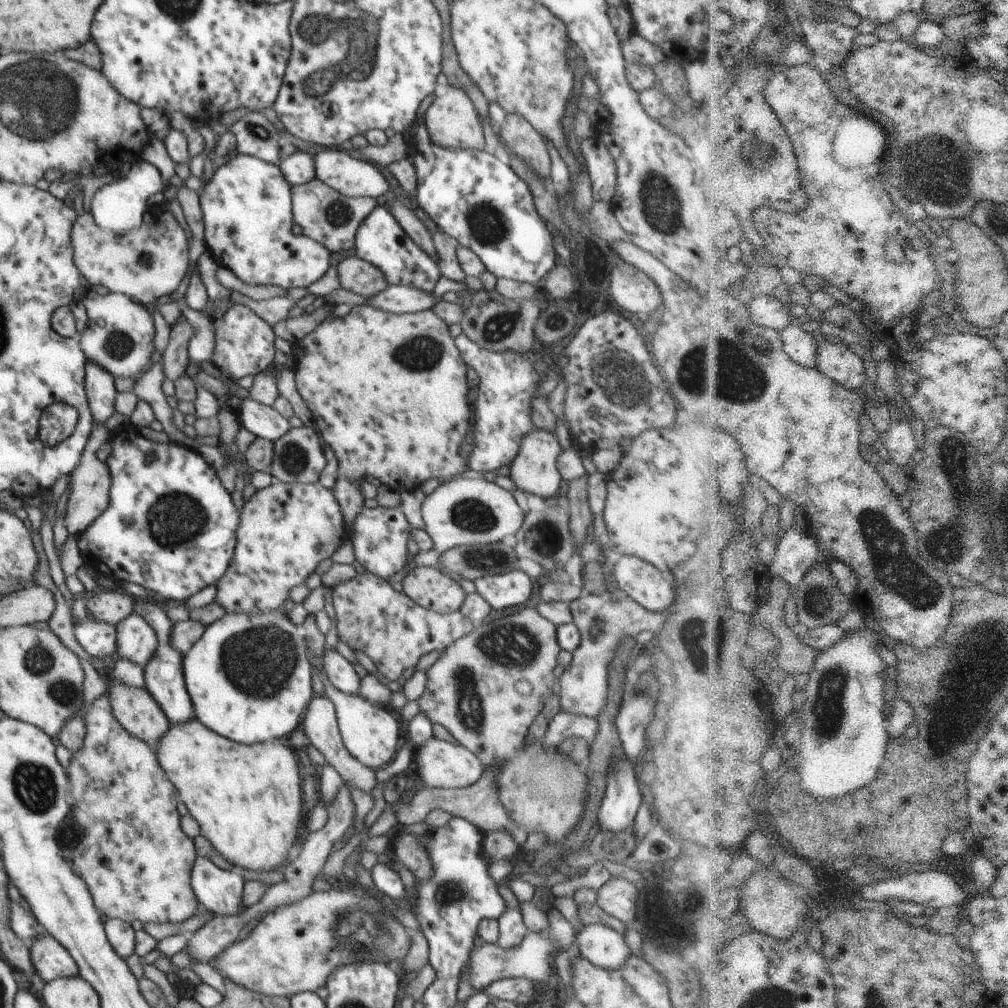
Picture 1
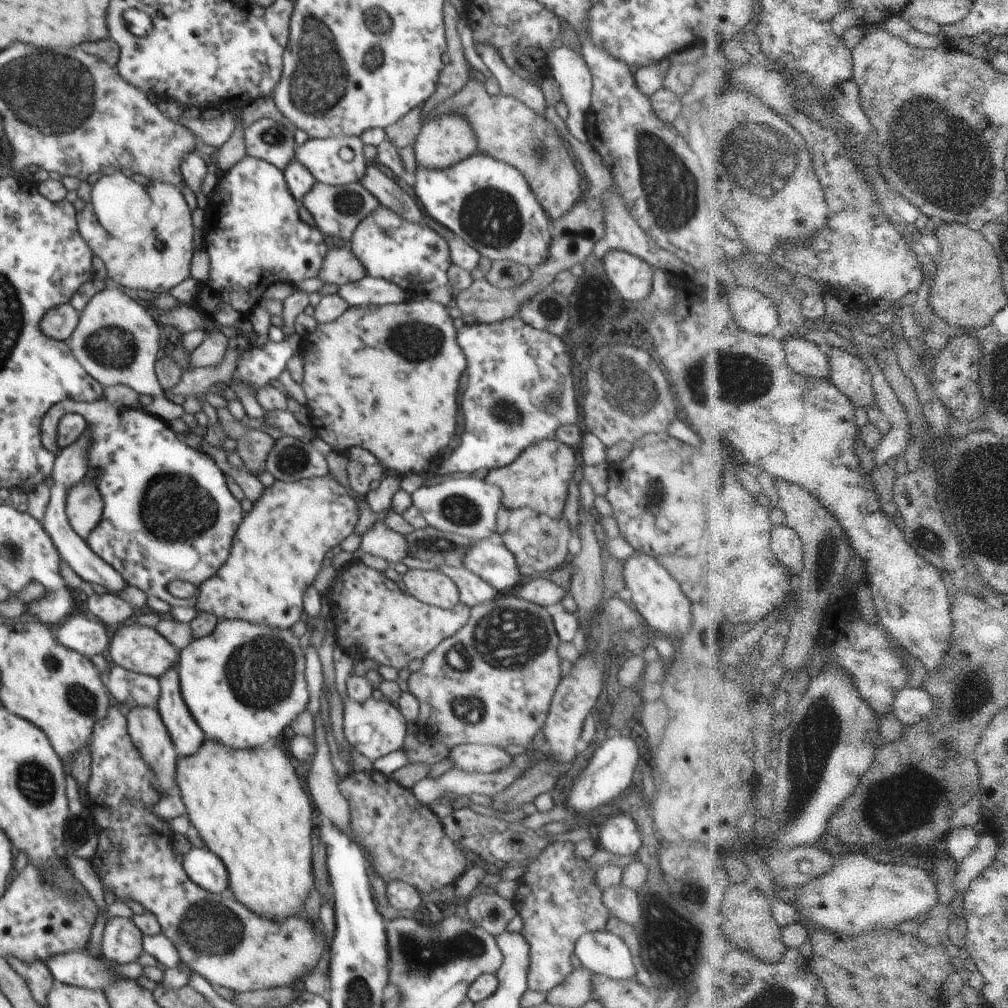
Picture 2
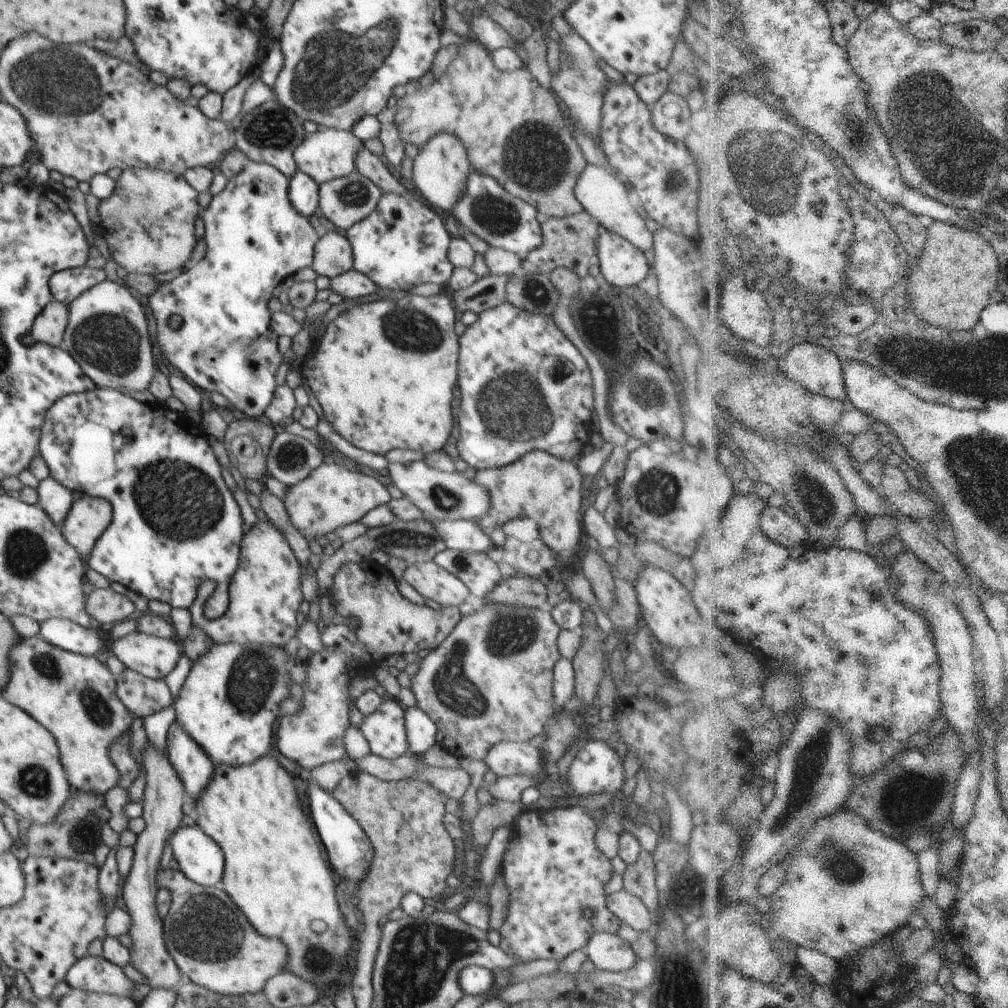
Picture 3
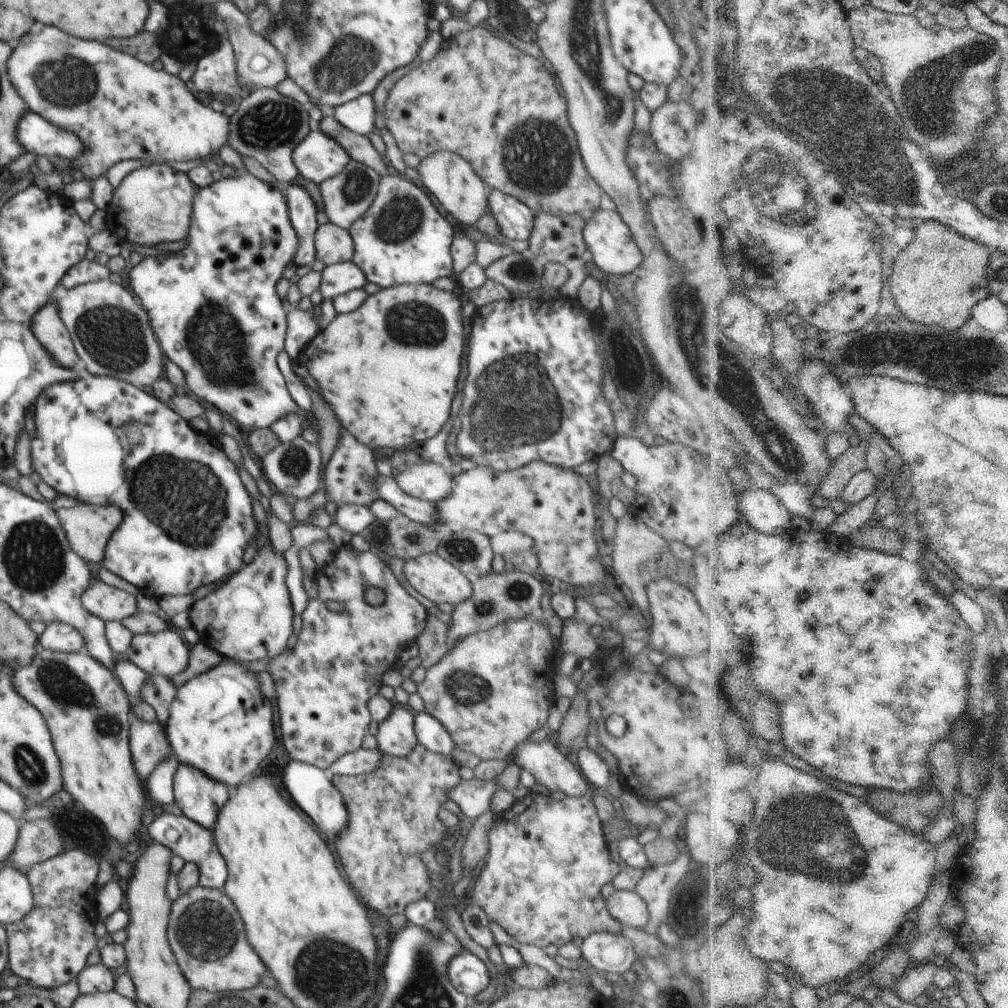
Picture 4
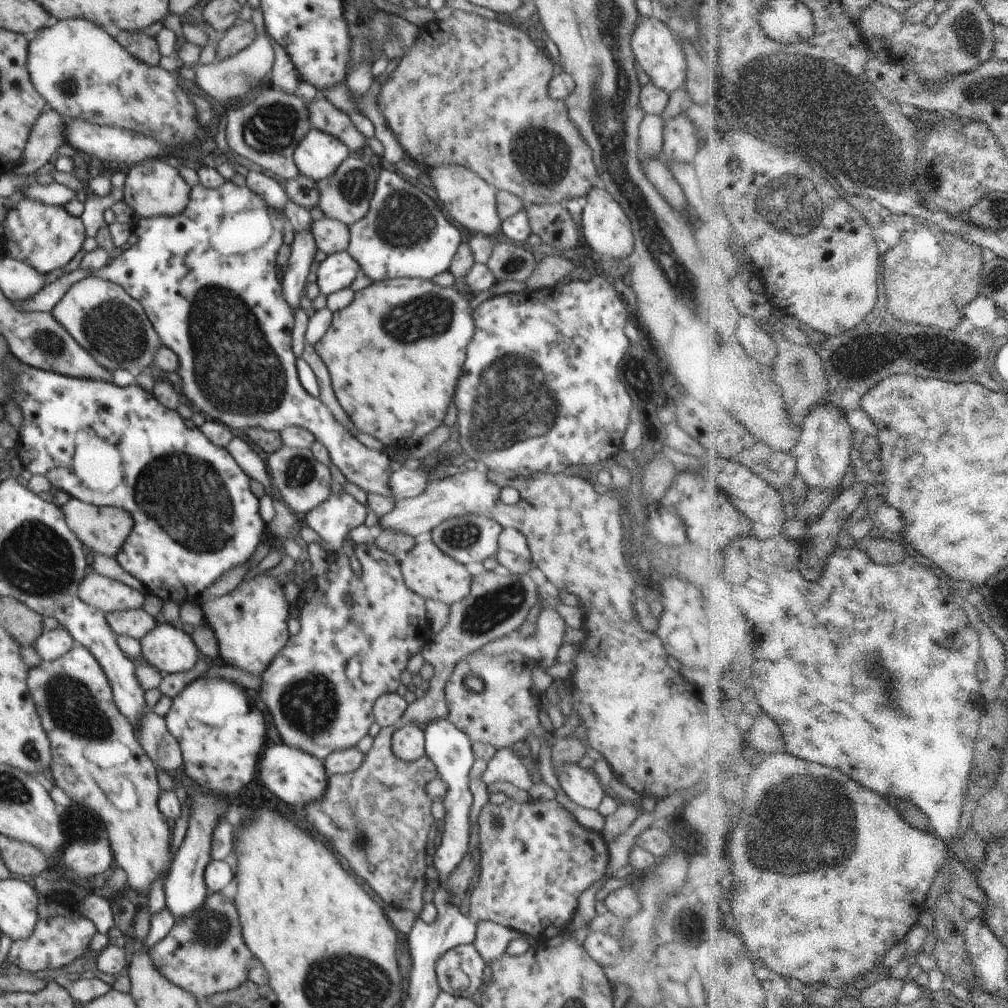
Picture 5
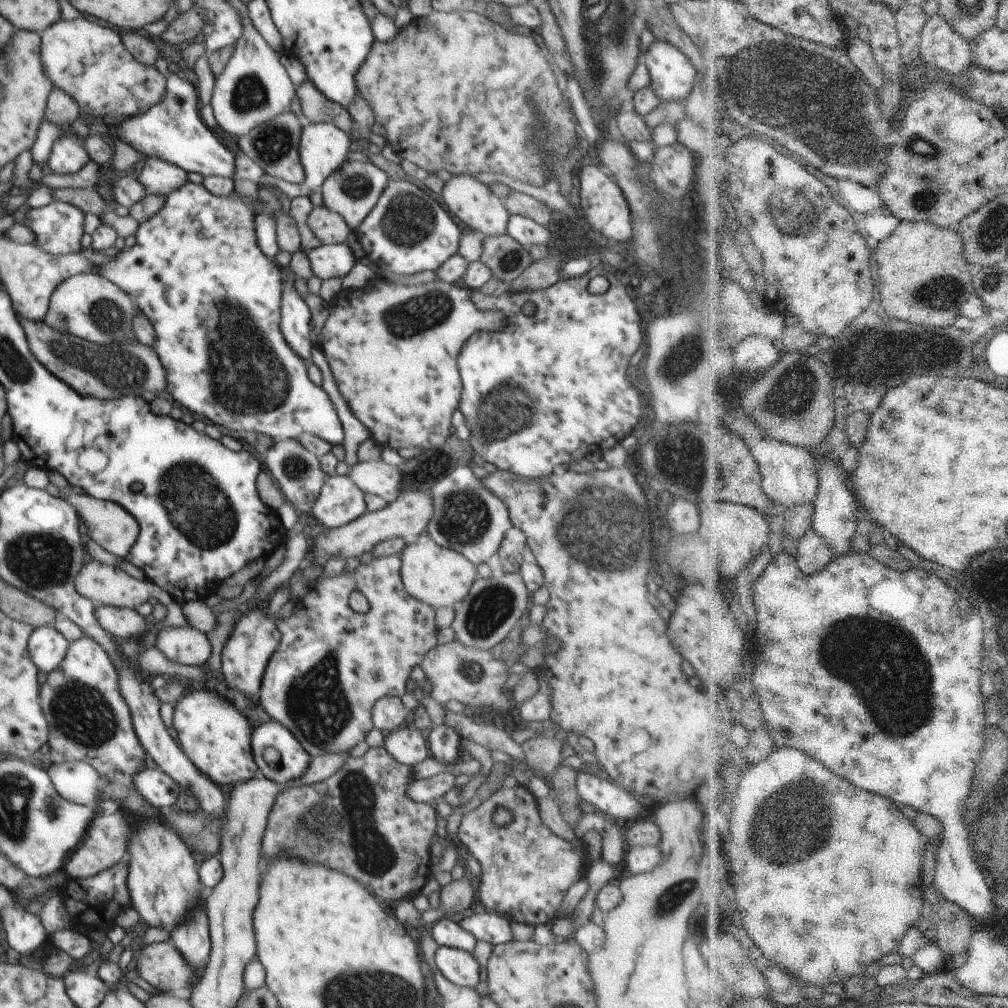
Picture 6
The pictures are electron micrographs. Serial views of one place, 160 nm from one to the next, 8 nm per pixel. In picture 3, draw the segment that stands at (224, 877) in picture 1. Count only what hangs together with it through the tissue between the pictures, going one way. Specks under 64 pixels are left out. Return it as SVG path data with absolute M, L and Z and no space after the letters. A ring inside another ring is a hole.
M198 825L176 830L172 846L179 870L193 883L220 885L225 867L222 849Z

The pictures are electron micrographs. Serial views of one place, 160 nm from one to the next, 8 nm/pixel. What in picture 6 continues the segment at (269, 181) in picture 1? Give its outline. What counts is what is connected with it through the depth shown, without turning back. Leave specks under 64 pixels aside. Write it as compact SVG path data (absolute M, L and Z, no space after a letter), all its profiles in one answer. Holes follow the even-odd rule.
M187 181L186 184L183 184L177 191L171 192L164 201L164 205L159 212L156 212L154 216L139 224L138 230L136 231L136 243L134 246L128 249L122 249L115 256L111 258L106 263L102 263L97 266L97 274L105 279L108 279L110 282L116 284L124 292L127 292L133 300L136 302L137 306L140 308L141 312L146 315L146 318L150 321L150 324L154 327L155 330L155 352L159 356L161 360L162 366L166 369L167 374L167 390L166 394L174 404L178 404L182 410L190 411L192 414L198 414L198 416L202 416L202 418L206 418L206 420L210 420L210 422L214 422L214 424L218 424L218 426L224 426L224 428L229 428L232 432L250 432L254 431L257 433L262 433L263 435L269 436L275 443L278 441L283 441L286 439L295 439L298 435L302 433L310 433L311 435L319 436L322 440L328 442L332 446L340 446L343 445L344 442L344 430L342 429L342 424L338 419L338 415L336 415L336 409L334 408L334 404L330 401L330 398L322 389L321 386L315 385L309 377L307 373L308 363L305 360L298 356L297 352L294 352L294 349L287 343L287 340L284 338L283 332L281 331L281 294L283 293L283 286L281 283L281 270L276 264L274 260L270 257L267 257L261 248L258 248L257 243L257 234L255 231L255 220L254 217L257 215L255 211L255 204L252 199L245 199L242 196L238 195L236 191L233 192L230 196L216 196L211 192L206 190L206 187L203 183L194 184L190 181Z

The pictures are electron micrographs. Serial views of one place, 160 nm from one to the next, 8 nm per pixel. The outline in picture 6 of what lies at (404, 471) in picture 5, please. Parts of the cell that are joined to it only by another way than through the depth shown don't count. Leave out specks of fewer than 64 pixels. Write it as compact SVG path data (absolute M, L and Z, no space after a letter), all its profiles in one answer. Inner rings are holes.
M386 461L359 462L350 468L348 477L364 493L372 493L389 501L402 493L402 471Z

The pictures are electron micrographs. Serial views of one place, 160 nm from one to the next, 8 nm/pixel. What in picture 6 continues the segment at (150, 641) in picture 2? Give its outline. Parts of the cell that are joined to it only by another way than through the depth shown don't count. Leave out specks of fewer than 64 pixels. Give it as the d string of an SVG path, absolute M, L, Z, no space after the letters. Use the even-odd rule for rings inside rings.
M164 627L155 638L156 647L173 663L186 666L207 666L212 648L206 634L186 627Z

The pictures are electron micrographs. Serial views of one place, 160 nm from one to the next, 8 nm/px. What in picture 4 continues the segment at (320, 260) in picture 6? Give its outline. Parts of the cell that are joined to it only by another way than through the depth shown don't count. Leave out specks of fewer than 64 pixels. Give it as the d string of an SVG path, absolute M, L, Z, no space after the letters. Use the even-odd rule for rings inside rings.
M351 261L332 264L321 272L319 291L324 300L334 300L342 294L366 286L366 276ZM288 306L287 322L285 352L290 356L290 359L296 360L320 332L318 320L314 318L314 306L307 310Z

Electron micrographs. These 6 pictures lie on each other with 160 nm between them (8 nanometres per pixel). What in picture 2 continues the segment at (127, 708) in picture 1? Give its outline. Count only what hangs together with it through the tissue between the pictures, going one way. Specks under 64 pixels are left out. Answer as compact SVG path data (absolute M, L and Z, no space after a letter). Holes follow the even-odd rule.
M135 706L129 710L127 715L128 732L134 746L140 751L142 758L151 766L151 771L155 774L153 785L163 796L167 796L176 790L175 781L176 767L179 759L179 752L172 742L167 726L156 707Z

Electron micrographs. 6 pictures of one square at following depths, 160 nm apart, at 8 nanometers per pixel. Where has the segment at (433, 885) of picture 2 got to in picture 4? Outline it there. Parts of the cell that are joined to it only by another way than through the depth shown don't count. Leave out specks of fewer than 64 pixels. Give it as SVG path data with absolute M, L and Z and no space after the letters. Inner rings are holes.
M421 745L414 748L414 752L406 758L395 758L390 754L383 754L380 764L374 772L362 775L331 775L331 782L343 797L346 810L350 818L350 828L342 830L334 840L338 848L338 856L343 873L348 876L350 885L356 888L358 897L366 902L369 909L374 909L383 916L405 913L409 904L425 899L425 894L431 889L432 880L420 856L424 850L440 849L441 839L444 839L447 829L437 818L442 804L446 804L453 793L457 791L461 777L460 766L455 760L428 751Z

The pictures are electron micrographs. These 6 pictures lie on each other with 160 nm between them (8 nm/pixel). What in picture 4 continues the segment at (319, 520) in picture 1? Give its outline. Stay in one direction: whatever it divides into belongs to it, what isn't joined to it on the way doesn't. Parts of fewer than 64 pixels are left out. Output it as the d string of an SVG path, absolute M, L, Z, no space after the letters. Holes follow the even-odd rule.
M340 424L340 440L336 450L332 452L332 457L326 466L324 466L324 476L321 480L321 488L324 488L328 502L336 504L337 508L344 504L358 504L366 506L372 504L374 500L379 500L376 490L374 490L374 476L378 472L373 451L366 444L363 444L350 430L346 430ZM269 541L264 544L260 552L257 552L254 560L230 577L226 584L220 585L219 588L193 603L188 610L192 628L198 632L208 647L240 663L276 658L288 647L288 639L294 631L294 610L285 582L287 571L286 560L280 553L272 550Z

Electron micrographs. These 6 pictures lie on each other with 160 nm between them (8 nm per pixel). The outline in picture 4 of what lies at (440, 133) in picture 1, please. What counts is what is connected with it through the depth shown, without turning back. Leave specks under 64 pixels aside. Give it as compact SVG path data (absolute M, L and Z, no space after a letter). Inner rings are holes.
M438 151L422 159L417 168L424 188L438 200L438 204L463 225L476 225L481 216L488 212L489 189L470 167L470 164L458 154Z

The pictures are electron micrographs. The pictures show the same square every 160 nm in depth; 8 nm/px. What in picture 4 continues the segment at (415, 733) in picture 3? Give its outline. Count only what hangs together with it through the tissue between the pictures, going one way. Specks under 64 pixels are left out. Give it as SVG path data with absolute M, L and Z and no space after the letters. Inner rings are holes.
M428 712L414 713L414 731L419 745L435 754L455 760L453 750L458 749L454 744L452 734Z

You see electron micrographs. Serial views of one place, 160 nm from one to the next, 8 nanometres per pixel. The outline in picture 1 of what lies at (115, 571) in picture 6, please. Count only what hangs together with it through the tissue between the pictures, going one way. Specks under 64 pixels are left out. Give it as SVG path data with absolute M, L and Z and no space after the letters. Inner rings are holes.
M98 589L85 595L85 607L89 616L96 620L117 625L134 612L133 600L128 593L117 590Z

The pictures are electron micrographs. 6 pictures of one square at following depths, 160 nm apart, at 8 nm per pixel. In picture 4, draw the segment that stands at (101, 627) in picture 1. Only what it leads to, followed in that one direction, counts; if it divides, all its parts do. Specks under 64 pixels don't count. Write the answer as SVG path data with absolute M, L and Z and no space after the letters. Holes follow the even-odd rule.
M63 622L47 625L39 636L38 644L45 649L61 653L86 652L84 637L76 628Z

